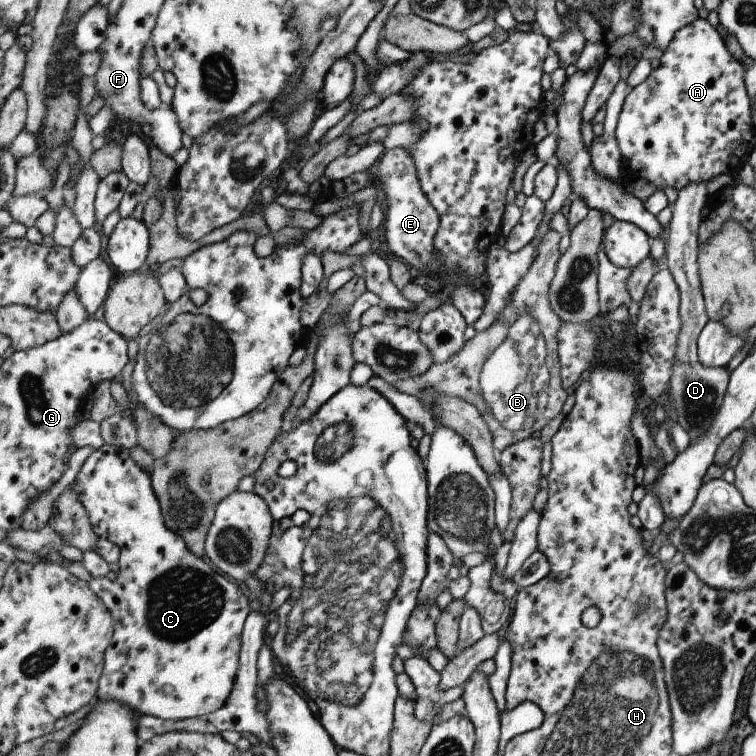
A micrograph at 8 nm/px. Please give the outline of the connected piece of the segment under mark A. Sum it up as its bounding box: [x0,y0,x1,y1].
[616,18,755,191]

